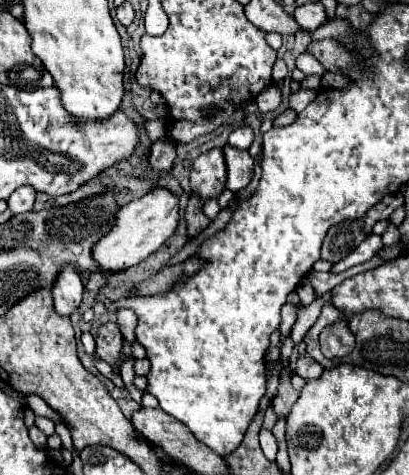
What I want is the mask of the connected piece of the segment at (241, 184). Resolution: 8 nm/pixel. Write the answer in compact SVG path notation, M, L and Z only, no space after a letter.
M224 145L224 161L226 161L226 169L228 169L228 181L226 187L234 193L238 193L240 189L244 189L252 175L254 175L254 159L250 157L248 151L242 149L234 149L232 145Z

